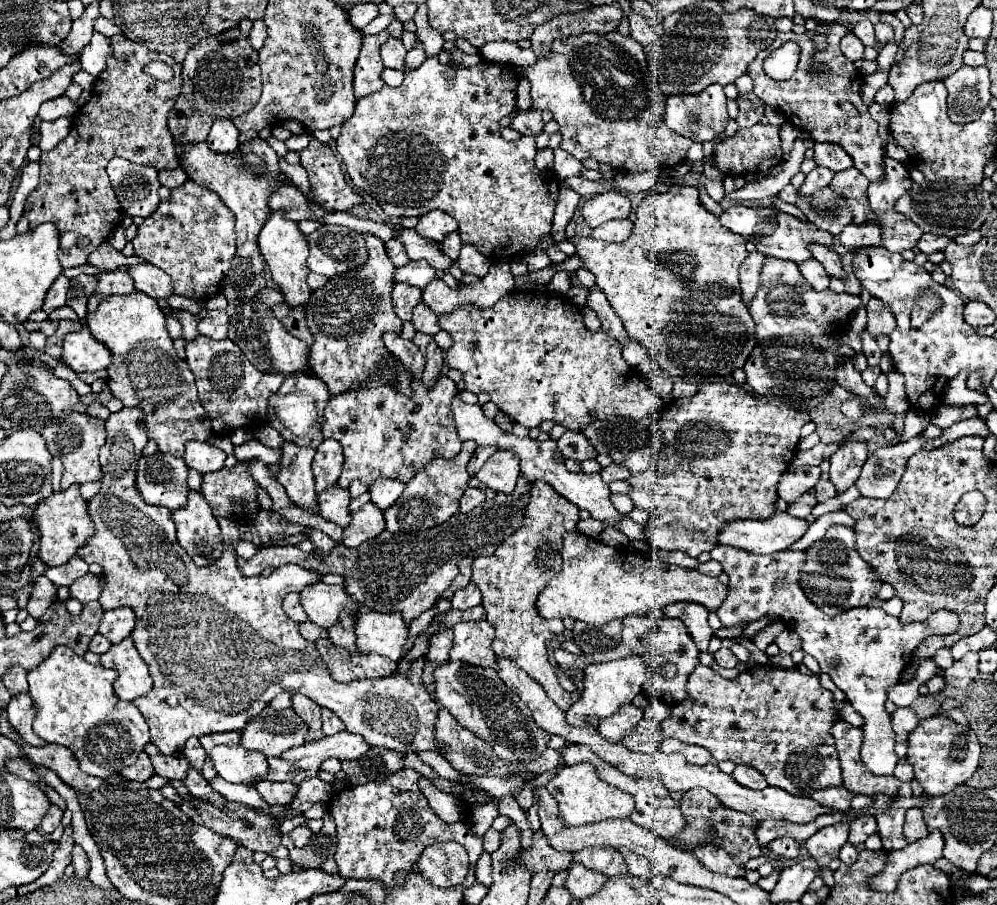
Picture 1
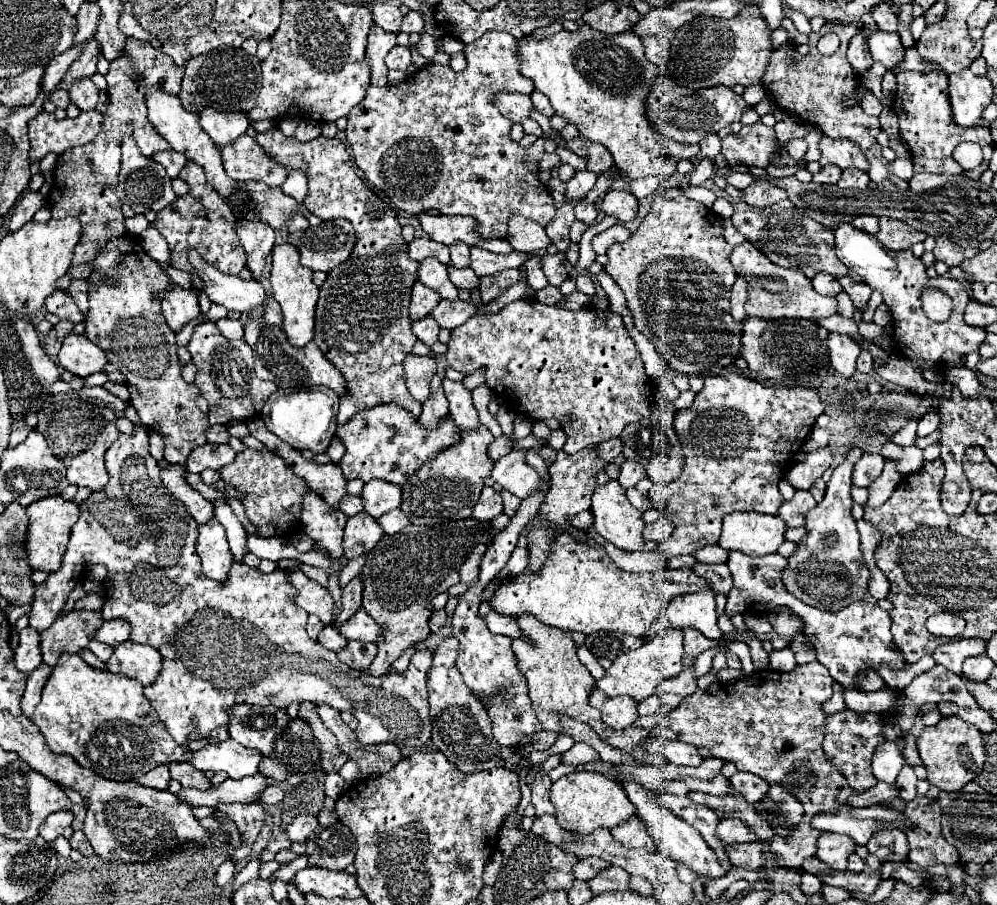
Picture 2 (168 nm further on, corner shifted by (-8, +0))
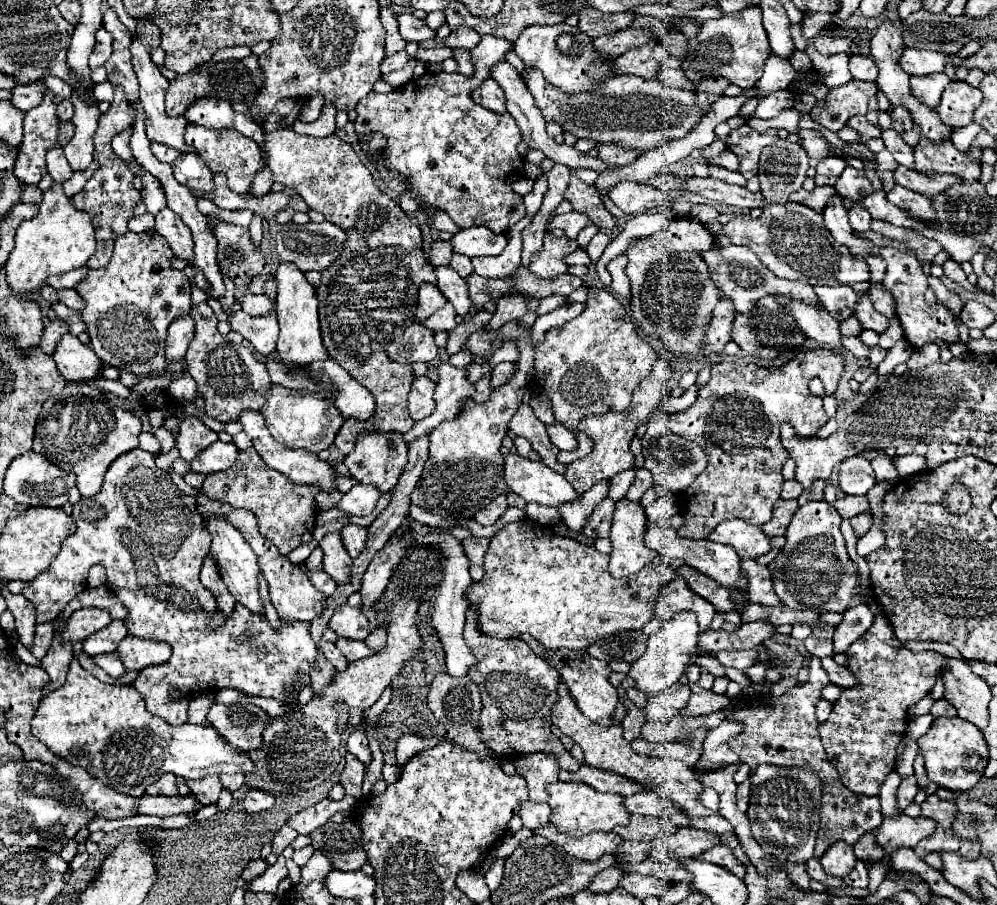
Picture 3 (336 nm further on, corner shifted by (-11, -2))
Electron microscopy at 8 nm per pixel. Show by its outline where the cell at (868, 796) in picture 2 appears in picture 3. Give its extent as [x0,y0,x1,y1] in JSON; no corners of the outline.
[896,777,918,811]

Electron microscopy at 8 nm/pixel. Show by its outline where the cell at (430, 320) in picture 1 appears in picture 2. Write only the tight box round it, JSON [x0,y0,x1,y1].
[411,315,439,347]

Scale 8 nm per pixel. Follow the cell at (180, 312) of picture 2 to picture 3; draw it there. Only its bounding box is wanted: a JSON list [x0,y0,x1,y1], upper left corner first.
[166,313,194,363]

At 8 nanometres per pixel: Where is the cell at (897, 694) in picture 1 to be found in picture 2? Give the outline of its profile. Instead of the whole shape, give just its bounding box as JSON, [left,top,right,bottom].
[857,669,885,691]

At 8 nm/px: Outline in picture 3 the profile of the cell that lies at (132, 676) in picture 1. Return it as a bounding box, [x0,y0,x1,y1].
[120,635,170,671]

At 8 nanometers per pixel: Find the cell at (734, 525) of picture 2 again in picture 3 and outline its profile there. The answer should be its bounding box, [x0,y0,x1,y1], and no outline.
[708,519,772,557]

